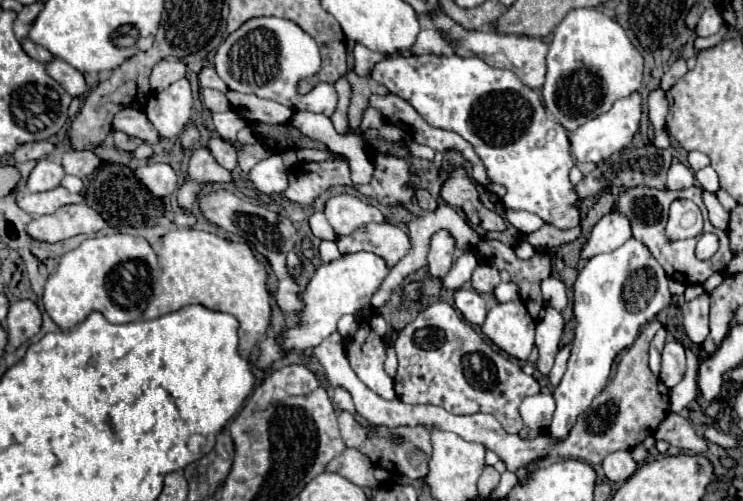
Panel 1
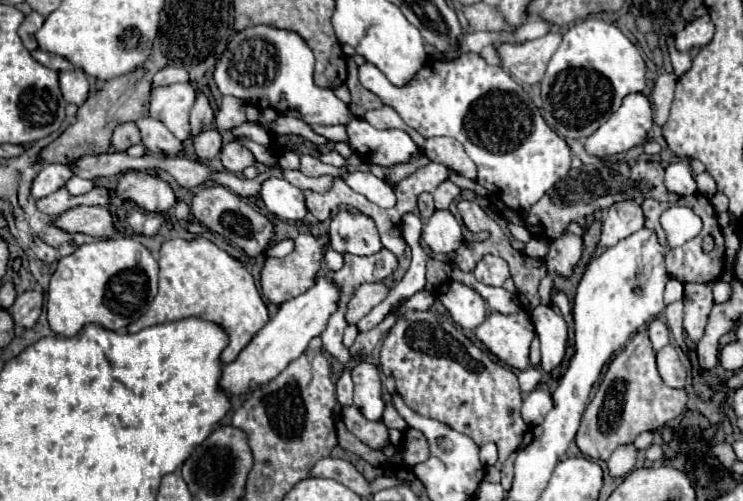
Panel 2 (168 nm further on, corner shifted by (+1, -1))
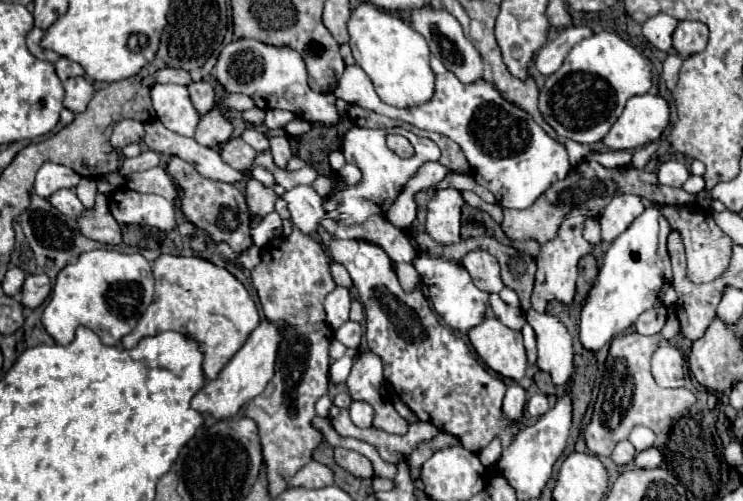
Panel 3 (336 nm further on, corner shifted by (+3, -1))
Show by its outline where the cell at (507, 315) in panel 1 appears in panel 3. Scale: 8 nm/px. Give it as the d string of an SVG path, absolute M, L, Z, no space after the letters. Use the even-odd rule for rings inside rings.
M485 319L467 335L477 355L495 373L513 381L519 381L525 375L527 357L519 331L511 331L499 319Z

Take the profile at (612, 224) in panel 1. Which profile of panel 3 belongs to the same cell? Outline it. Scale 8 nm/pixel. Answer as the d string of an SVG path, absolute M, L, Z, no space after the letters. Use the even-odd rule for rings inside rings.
M615 195L601 213L601 235L603 241L613 241L645 211L641 197L637 195Z

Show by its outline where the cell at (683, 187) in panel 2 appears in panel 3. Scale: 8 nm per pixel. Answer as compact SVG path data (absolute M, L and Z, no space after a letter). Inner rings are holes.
M665 161L657 171L659 183L667 187L681 187L687 181L687 177L689 177L689 169L679 161Z

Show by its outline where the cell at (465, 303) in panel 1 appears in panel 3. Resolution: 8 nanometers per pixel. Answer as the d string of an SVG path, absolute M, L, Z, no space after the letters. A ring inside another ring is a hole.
M417 257L413 261L421 283L429 287L429 301L433 303L435 311L443 317L443 321L453 327L455 331L469 331L471 327L479 325L485 317L485 309L489 305L489 295L477 289L465 271L463 263L453 263L449 259L431 259L431 257Z

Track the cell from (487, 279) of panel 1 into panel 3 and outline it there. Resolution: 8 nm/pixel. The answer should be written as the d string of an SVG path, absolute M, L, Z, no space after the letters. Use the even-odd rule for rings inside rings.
M471 251L469 255L465 255L463 265L481 291L499 293L503 289L503 281L499 277L499 263L487 251Z

